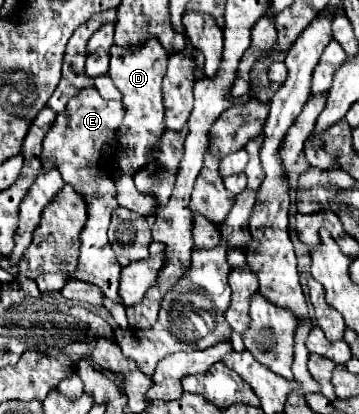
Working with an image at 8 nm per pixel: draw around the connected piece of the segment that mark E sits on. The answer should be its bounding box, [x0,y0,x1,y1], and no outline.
[42,88,124,302]

